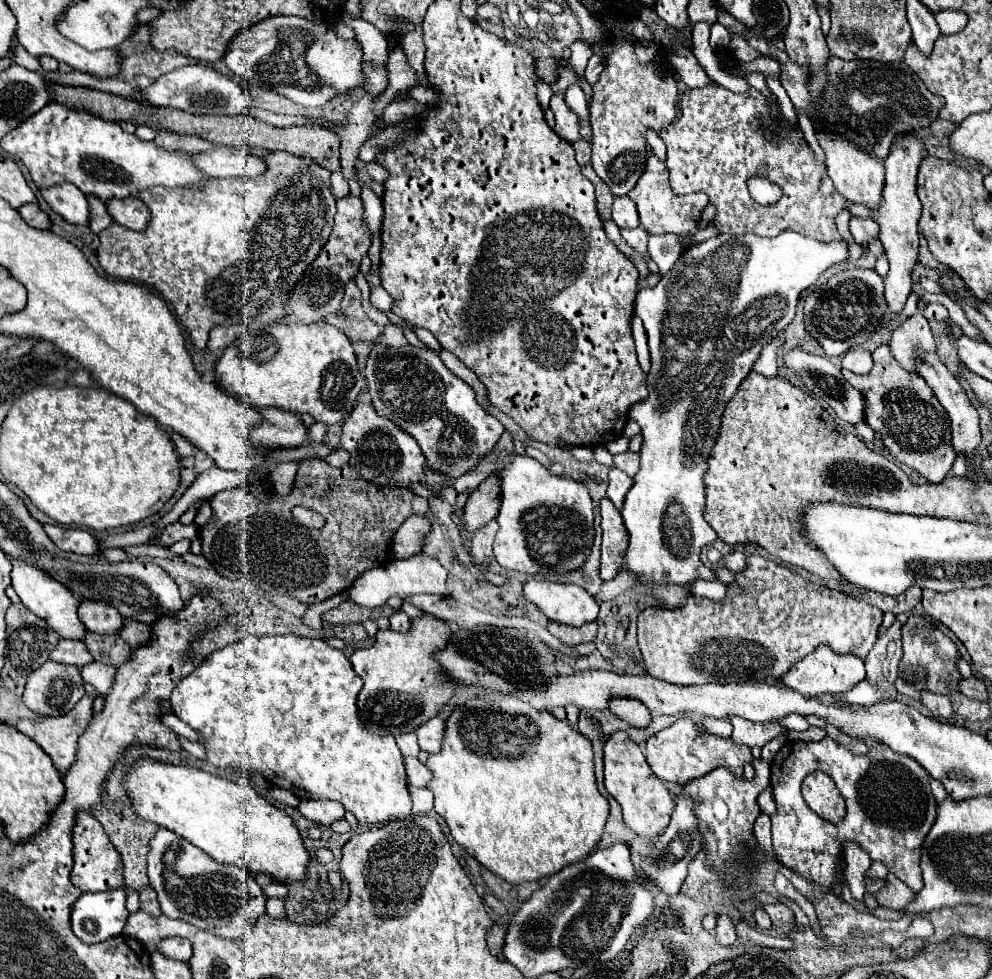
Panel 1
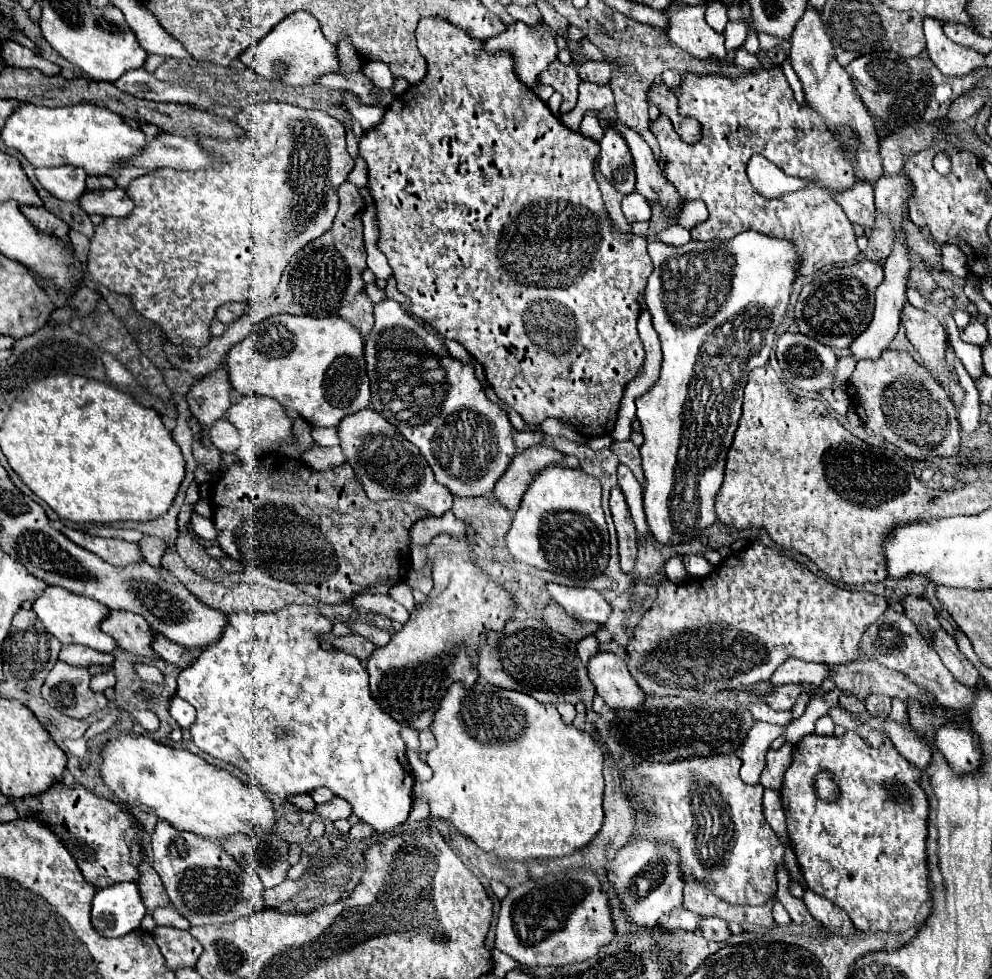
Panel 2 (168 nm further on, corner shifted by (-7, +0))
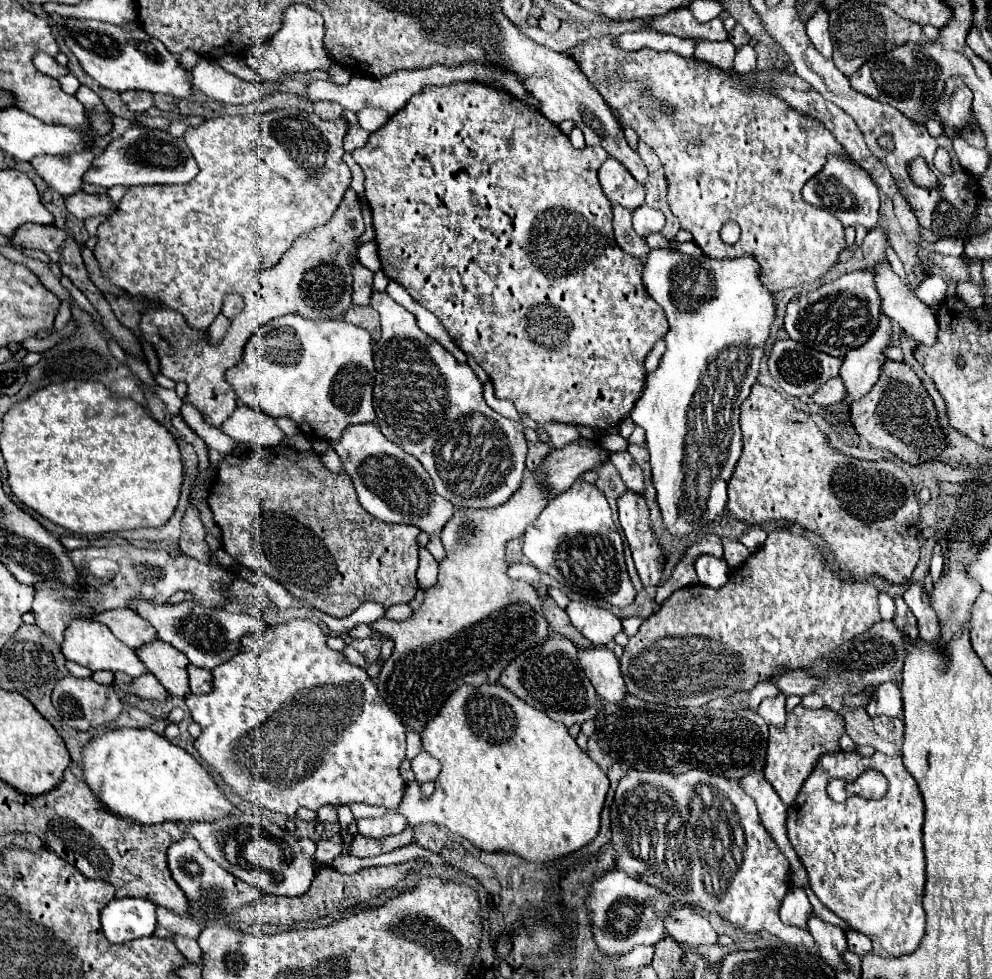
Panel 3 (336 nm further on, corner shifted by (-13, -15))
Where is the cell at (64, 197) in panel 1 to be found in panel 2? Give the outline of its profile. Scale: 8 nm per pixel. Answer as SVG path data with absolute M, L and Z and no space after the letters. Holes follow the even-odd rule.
M38 167L34 169L40 185L62 201L78 201L80 193L86 191L86 171L80 167Z

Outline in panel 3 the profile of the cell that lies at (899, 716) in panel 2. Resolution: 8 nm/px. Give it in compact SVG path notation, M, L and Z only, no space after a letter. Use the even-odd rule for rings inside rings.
M886 682L880 684L880 688L876 690L876 698L868 704L868 712L870 714L882 714L886 712L892 718L900 718L902 716L902 694L898 684L894 682Z

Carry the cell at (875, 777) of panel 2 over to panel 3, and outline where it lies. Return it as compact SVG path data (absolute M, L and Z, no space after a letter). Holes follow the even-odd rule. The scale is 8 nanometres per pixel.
M842 750L824 754L788 810L788 838L808 872L808 884L812 892L828 910L840 916L850 928L866 934L874 946L890 956L912 954L926 928L926 912L922 908L922 892L926 884L922 826L924 802L916 780L906 772L900 756L890 758L880 752L874 752L872 756ZM866 770L878 770L886 776L888 792L882 800L864 800L860 796L852 796L846 802L834 802L826 794L830 780L840 778L844 782L854 782Z

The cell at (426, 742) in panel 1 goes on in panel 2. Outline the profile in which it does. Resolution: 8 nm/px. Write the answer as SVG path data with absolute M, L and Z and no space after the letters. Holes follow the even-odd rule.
M430 729L420 731L420 751L422 751L422 753L428 753L428 751L434 749L434 745L436 745L436 739L434 739L432 731L430 731Z

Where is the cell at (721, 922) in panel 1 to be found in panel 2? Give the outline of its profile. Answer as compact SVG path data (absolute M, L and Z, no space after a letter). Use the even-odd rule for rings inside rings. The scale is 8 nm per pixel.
M702 917L698 929L708 941L726 941L730 937L726 921L722 921L720 917Z

